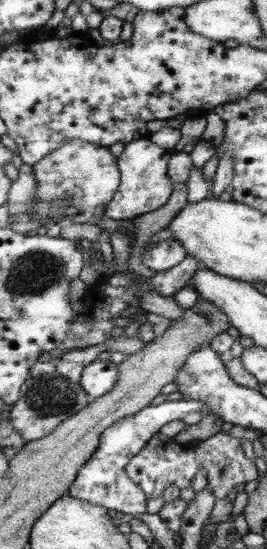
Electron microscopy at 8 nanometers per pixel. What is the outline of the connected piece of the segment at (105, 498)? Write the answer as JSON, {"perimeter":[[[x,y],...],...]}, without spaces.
{"perimeter":[[[166,400],[155,406],[144,407],[140,412],[119,420],[102,434],[99,448],[96,449],[95,454],[87,464],[79,470],[74,484],[67,492],[72,498],[96,503],[98,506],[122,512],[124,515],[144,514],[149,496],[130,477],[126,466],[143,449],[143,446],[146,446],[146,443],[159,432],[164,424],[173,420],[181,420],[183,416],[191,412],[202,413],[203,410],[205,410],[205,404],[199,400]]]}

